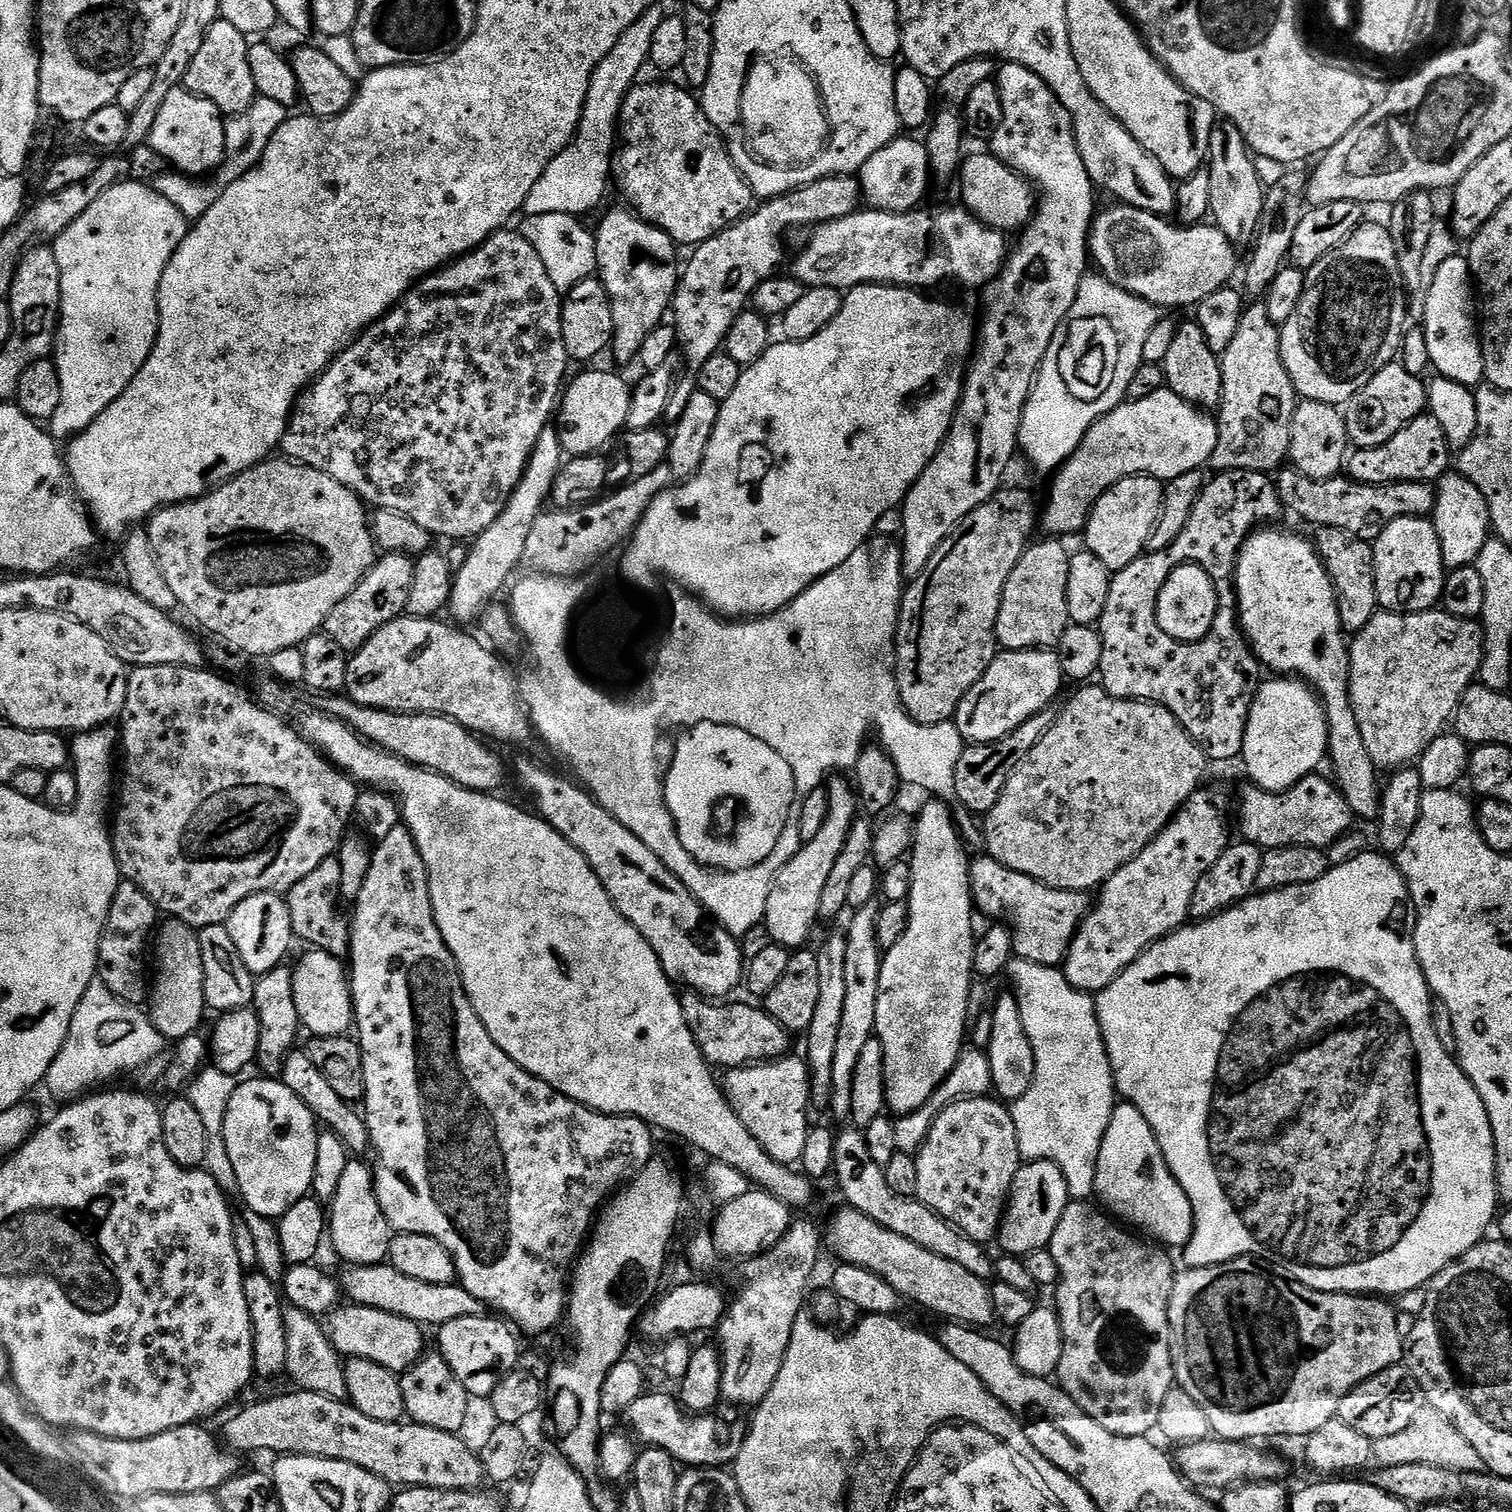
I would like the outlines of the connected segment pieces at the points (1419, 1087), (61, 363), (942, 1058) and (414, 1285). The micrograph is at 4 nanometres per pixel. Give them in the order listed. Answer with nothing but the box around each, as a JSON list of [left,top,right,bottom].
[[1095,851,1498,1298],[50,178,190,442],[875,798,976,1117],[338,1262,486,1326]]

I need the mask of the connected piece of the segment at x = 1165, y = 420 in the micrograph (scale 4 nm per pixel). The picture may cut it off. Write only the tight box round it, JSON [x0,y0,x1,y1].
[1042,387,1220,538]

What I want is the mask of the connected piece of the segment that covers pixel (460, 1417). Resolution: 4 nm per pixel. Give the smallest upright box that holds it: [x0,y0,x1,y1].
[400,1351,470,1433]

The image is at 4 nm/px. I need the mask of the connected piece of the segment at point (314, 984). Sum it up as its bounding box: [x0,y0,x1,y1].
[292,950,353,1036]

